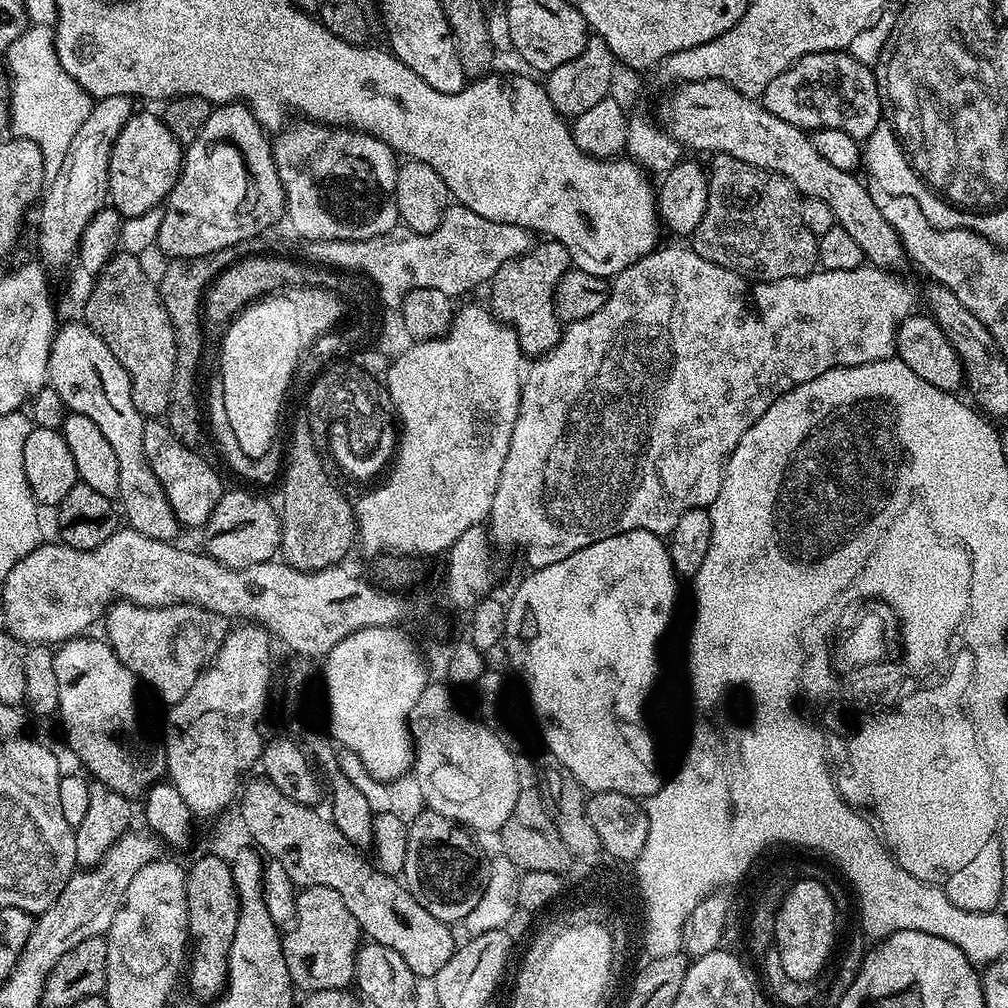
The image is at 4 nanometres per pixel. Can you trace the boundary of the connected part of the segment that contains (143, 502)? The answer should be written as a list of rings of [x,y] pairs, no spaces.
[[[79,323],[68,324],[65,328],[63,325],[52,339],[52,349],[48,355],[48,380],[50,381],[50,387],[62,398],[64,407],[69,413],[77,412],[86,418],[90,418],[90,422],[94,422],[98,426],[98,430],[102,430],[102,434],[106,434],[106,442],[110,442],[114,454],[118,458],[118,472],[120,474],[119,499],[121,501],[124,500],[124,508],[128,511],[127,523],[141,531],[142,534],[149,535],[150,538],[175,541],[177,539],[175,536],[182,532],[182,525],[177,520],[176,514],[166,496],[166,490],[162,486],[162,482],[156,477],[144,452],[144,426],[146,420],[134,406],[130,378],[126,374],[126,370],[118,362],[118,358],[114,358],[110,346],[106,346],[106,342],[102,342],[99,334],[88,327],[87,323]]]

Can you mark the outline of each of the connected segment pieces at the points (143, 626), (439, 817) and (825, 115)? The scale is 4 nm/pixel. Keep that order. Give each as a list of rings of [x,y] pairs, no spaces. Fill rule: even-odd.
[[[114,603],[103,617],[102,625],[108,631],[106,642],[115,650],[116,657],[129,668],[137,681],[149,684],[162,699],[165,705],[177,704],[194,686],[194,682],[204,673],[204,669],[216,659],[220,647],[228,637],[230,624],[218,613],[208,612],[204,608],[188,604],[174,605],[171,608],[147,608],[132,603]]]
[[[424,810],[411,821],[402,880],[410,894],[442,921],[467,921],[483,896],[486,864],[484,866],[484,852],[475,838],[469,829],[444,812]]]
[[[844,50],[815,52],[809,56],[803,56],[797,64],[791,64],[785,72],[778,74],[778,78],[774,78],[774,82],[766,86],[762,97],[764,108],[770,110],[770,114],[782,118],[782,122],[790,122],[790,126],[798,126],[805,130],[818,128],[842,130],[861,142],[867,141],[872,131],[882,123],[880,100],[882,104],[882,92],[878,87],[873,69],[865,61],[855,60]]]

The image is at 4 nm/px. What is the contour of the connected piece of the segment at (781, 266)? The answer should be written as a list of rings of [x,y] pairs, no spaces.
[[[717,155],[716,160],[710,164],[708,172],[708,205],[706,206],[706,214],[702,218],[702,222],[698,222],[698,226],[692,231],[690,237],[690,247],[702,258],[706,258],[710,262],[714,262],[723,268],[729,268],[732,272],[736,272],[739,276],[747,276],[756,282],[775,282],[777,280],[789,280],[790,278],[798,278],[799,276],[809,276],[817,271],[818,261],[821,259],[818,254],[818,237],[810,230],[806,230],[806,226],[800,217],[801,195],[796,191],[796,187],[789,182],[785,176],[778,175],[777,172],[767,172],[764,168],[758,166],[750,166],[746,162],[742,162],[733,156]]]

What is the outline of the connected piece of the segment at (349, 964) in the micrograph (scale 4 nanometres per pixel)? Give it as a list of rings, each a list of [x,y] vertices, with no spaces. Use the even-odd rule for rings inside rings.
[[[314,886],[303,889],[297,895],[296,923],[287,933],[283,945],[288,972],[299,987],[301,984],[304,990],[347,989],[356,974],[356,961],[362,947],[362,931],[338,890]]]

